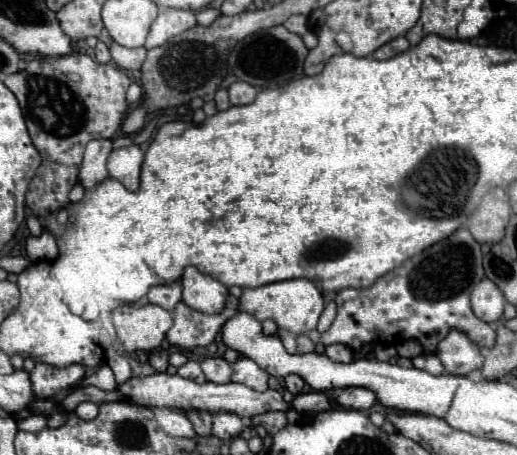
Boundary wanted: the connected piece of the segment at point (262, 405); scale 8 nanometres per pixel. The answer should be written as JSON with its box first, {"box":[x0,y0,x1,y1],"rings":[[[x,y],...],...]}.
{"box":[119,373,289,417],"rings":[[[155,373],[149,377],[133,377],[129,381],[125,381],[123,385],[119,385],[119,391],[123,395],[129,397],[131,403],[137,405],[147,405],[147,407],[171,407],[171,409],[199,409],[199,411],[207,411],[207,413],[217,413],[217,411],[229,411],[229,413],[237,413],[239,417],[255,417],[267,411],[287,411],[289,403],[283,401],[283,395],[275,389],[267,389],[263,393],[249,389],[247,385],[241,383],[225,383],[225,385],[217,385],[217,383],[193,383],[189,379],[183,379],[179,375],[167,375],[167,373]]]}

